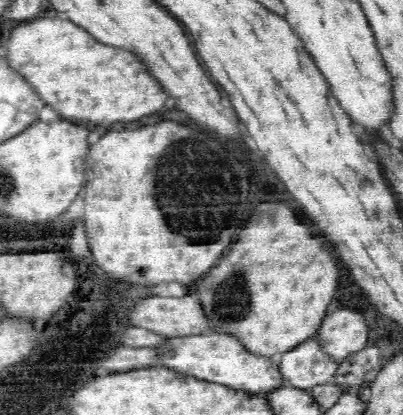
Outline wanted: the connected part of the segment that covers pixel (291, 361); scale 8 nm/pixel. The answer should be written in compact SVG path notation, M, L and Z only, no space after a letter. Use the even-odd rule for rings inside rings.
M315 339L279 357L277 364L284 384L308 392L332 380L338 369Z

